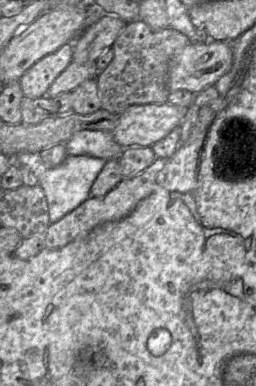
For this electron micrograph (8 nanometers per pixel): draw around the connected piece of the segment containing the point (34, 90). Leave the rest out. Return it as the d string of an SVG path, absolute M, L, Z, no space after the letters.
M73 42L62 45L34 63L19 79L24 96L40 98L60 73L73 61Z

